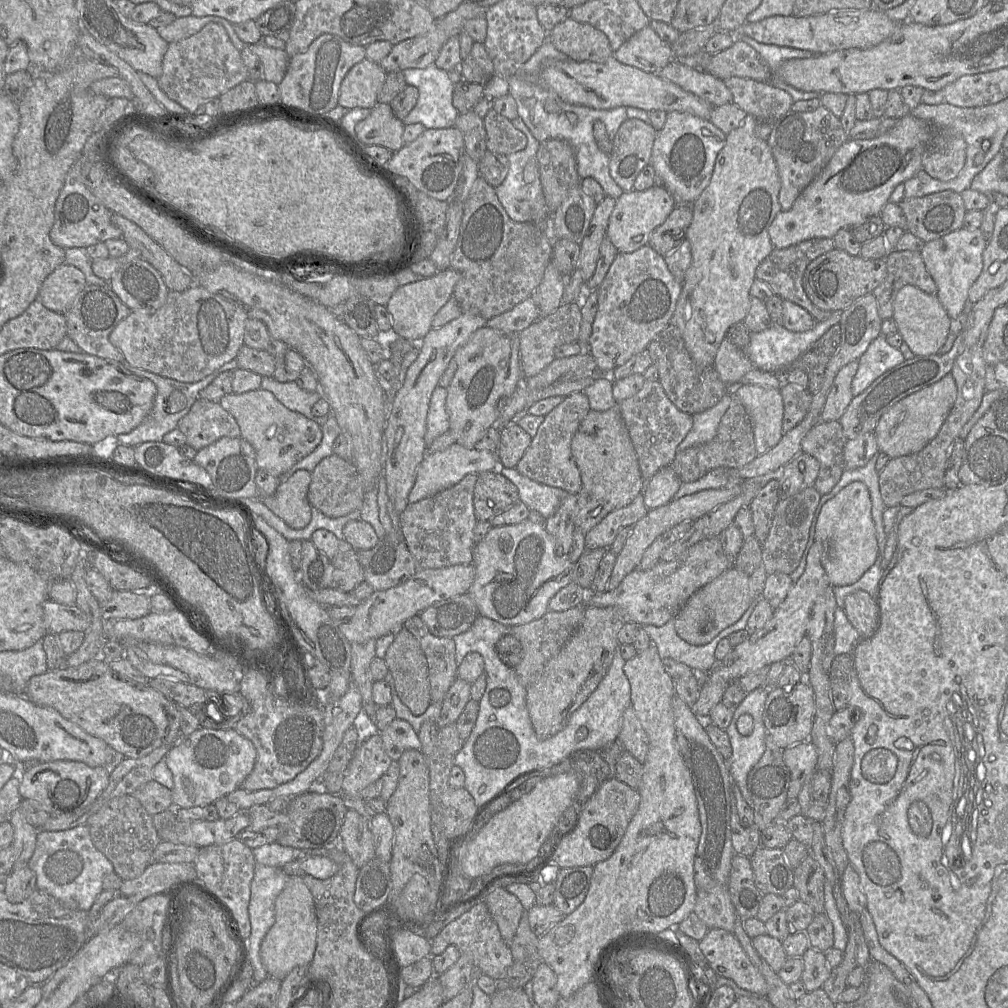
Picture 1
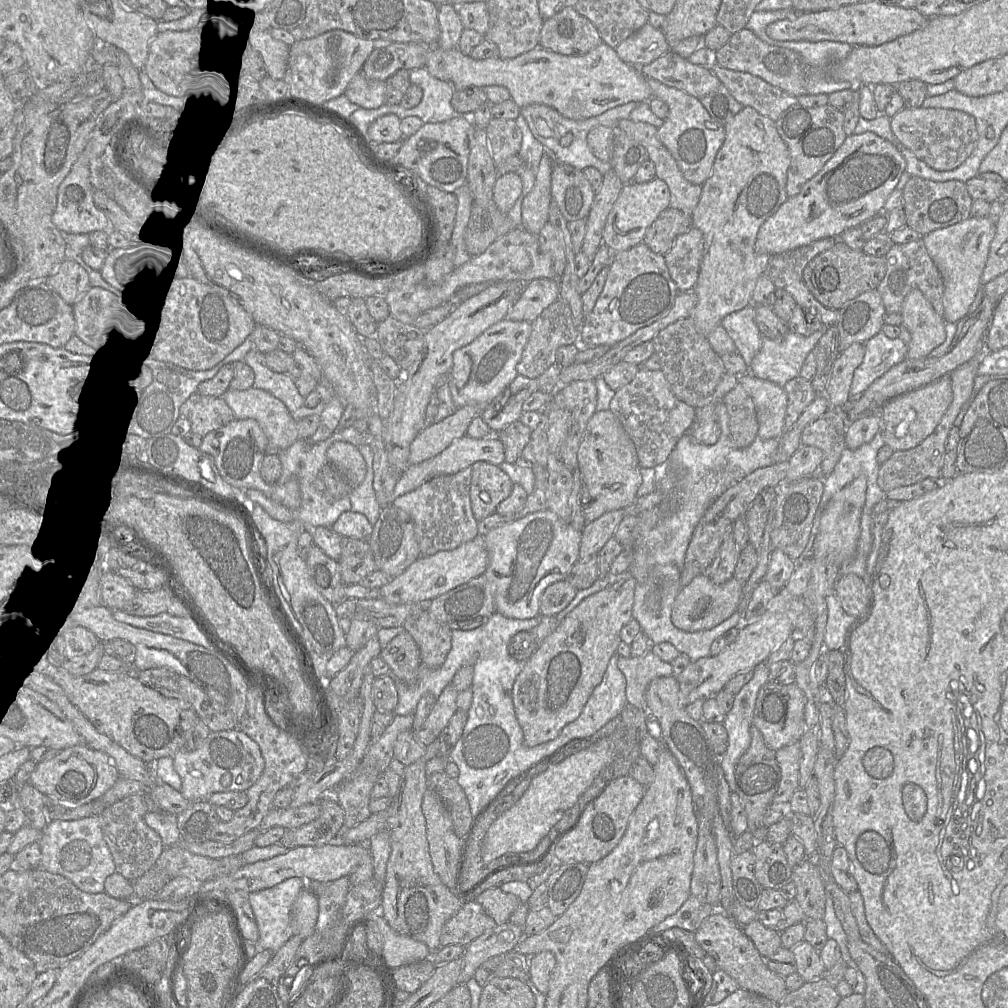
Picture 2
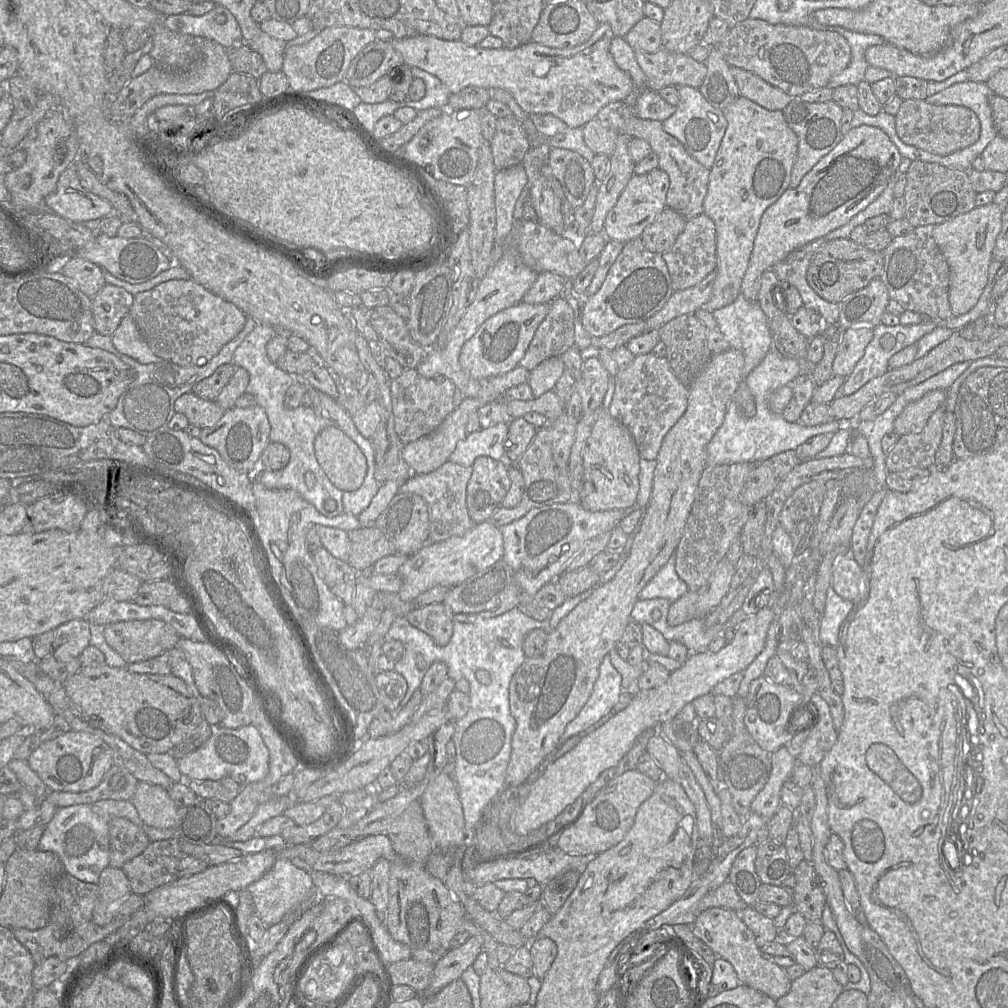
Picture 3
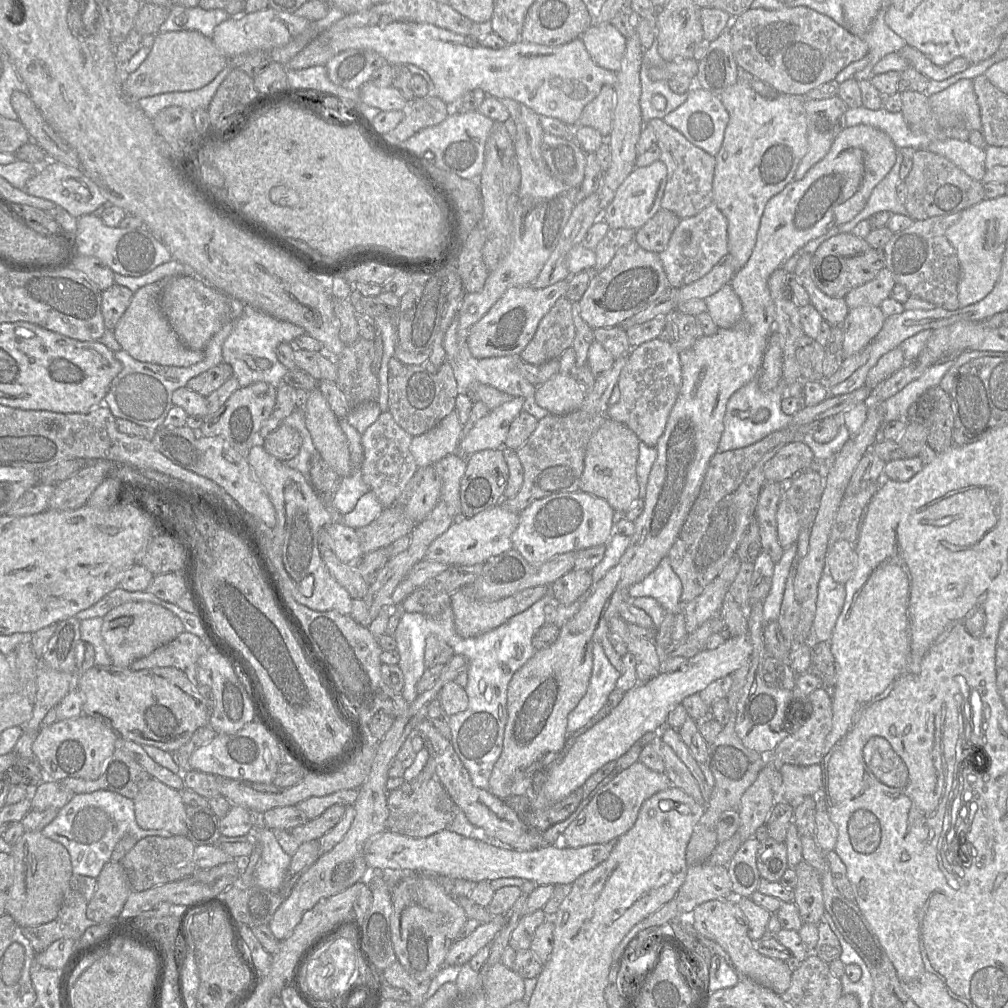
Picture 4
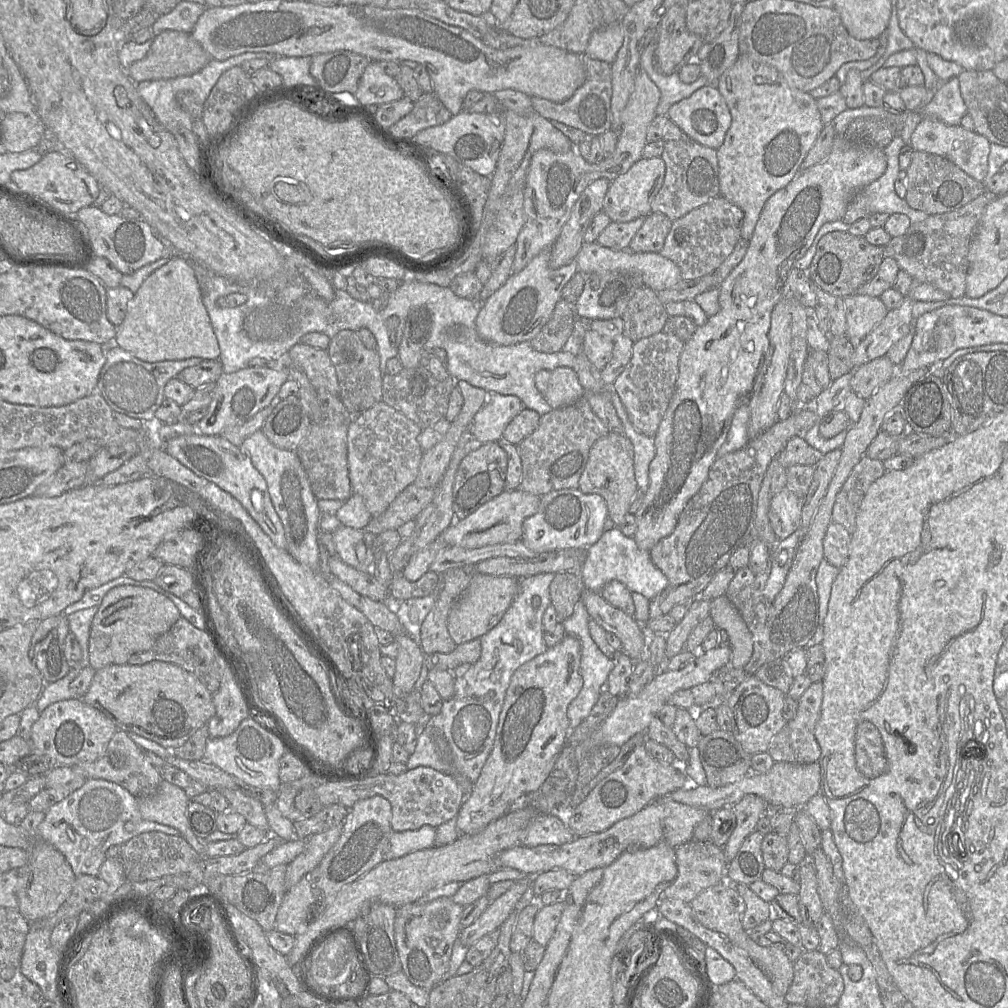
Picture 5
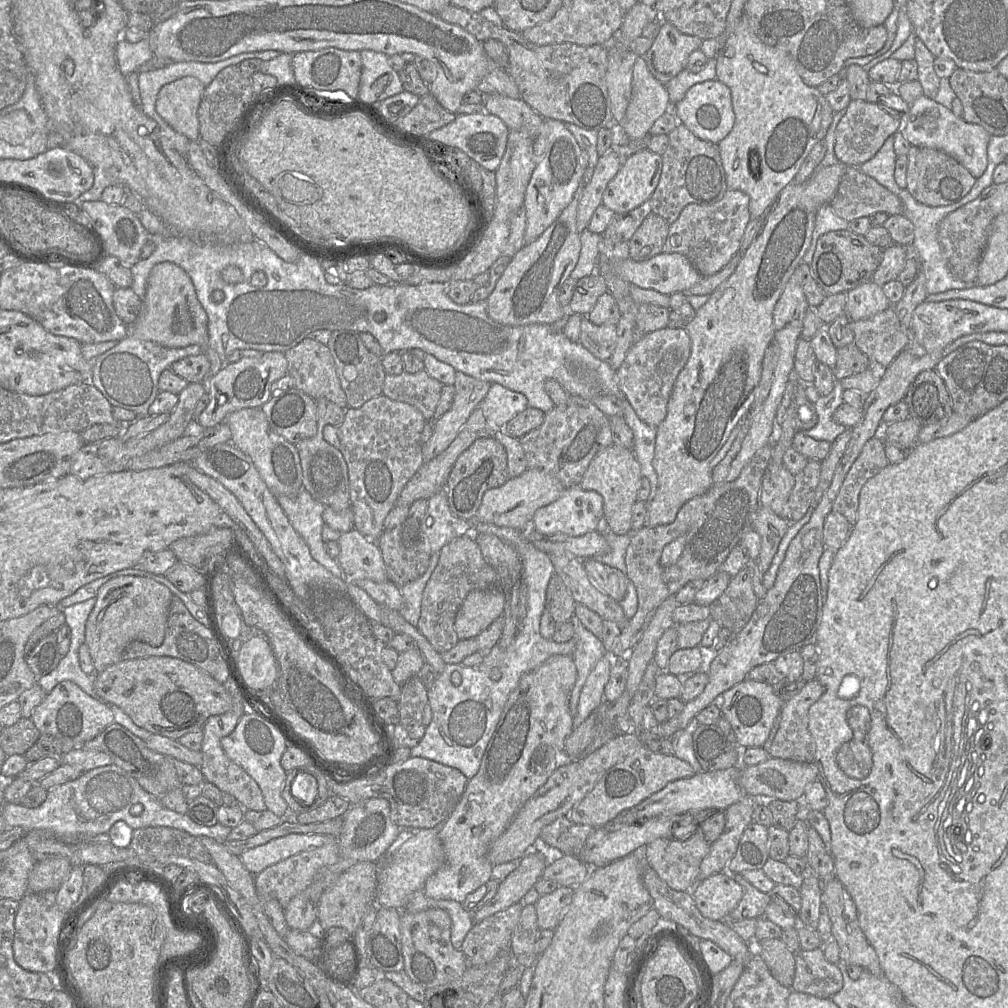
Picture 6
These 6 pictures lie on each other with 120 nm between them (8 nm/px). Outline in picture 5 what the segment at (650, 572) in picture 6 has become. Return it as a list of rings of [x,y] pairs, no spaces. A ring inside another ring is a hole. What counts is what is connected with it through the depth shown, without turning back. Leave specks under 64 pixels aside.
[[[798,408],[785,420],[777,421],[772,427],[750,439],[743,448],[717,457],[711,466],[708,477],[700,490],[688,501],[683,509],[674,531],[661,539],[650,551],[654,565],[668,578],[667,587],[650,600],[649,620],[669,614],[671,609],[687,599],[700,596],[714,575],[728,565],[730,556],[745,543],[755,538],[754,521],[758,494],[768,465],[785,448],[787,442],[796,435],[803,435],[817,421],[817,415],[811,408]]]

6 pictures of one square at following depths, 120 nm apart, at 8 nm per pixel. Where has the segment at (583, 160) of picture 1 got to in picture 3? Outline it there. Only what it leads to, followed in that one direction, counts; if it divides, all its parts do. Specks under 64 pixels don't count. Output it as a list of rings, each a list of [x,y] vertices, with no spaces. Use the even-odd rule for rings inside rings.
[[[529,114],[529,117],[542,134],[544,144],[577,152],[591,163],[596,154],[585,144],[582,128],[568,127],[551,114]]]

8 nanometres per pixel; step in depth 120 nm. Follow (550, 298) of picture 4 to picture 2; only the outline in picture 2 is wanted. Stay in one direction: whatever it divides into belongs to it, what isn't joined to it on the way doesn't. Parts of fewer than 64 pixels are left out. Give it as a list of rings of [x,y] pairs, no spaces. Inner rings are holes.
[[[503,319],[485,330],[470,344],[454,352],[448,385],[457,408],[490,404],[516,378],[516,366],[531,331],[532,322]]]

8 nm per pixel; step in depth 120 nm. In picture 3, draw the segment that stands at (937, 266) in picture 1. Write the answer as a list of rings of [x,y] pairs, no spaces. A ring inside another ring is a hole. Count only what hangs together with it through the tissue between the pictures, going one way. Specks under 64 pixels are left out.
[[[992,202],[935,225],[932,235],[950,271],[949,304],[953,316],[969,312],[977,304],[988,282],[993,250],[1002,228],[1002,214],[1003,209]]]

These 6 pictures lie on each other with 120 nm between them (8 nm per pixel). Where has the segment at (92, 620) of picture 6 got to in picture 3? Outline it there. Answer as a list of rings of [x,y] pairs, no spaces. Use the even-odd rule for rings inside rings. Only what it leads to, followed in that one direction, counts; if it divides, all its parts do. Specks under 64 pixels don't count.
[[[131,620],[110,623],[104,628],[107,644],[125,660],[127,664],[155,658],[175,647],[180,639],[176,630],[163,620]]]

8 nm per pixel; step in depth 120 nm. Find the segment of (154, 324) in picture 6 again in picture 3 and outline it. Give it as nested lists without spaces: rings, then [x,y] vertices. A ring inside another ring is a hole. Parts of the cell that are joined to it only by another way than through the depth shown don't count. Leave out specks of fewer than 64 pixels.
[[[129,314],[121,320],[111,338],[114,347],[121,354],[127,355],[141,364],[165,361],[151,351]]]

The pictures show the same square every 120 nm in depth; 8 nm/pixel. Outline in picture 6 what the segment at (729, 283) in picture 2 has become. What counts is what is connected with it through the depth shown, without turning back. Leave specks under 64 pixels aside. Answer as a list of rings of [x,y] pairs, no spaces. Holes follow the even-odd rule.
[[[744,12],[714,59],[716,79],[729,87],[735,114],[732,130],[717,144],[726,185],[729,190],[742,191],[749,197],[751,219],[762,219],[779,192],[794,182],[794,176],[813,146],[825,137],[835,112],[825,95],[804,83],[786,51],[763,43],[753,33]]]

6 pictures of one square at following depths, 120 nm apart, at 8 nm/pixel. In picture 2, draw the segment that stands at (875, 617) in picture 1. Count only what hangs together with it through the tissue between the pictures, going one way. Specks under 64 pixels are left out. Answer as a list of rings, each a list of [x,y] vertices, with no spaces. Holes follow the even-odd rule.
[[[856,574],[842,576],[835,584],[835,594],[845,612],[853,617],[865,614],[871,603],[871,591]]]

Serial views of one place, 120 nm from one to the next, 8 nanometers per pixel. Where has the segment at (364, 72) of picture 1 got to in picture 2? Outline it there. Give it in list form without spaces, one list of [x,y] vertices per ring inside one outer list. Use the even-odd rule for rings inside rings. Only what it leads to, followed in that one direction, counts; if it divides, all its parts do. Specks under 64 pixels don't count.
[[[359,71],[347,85],[344,95],[354,104],[365,109],[375,109],[385,104],[386,83],[369,80]]]

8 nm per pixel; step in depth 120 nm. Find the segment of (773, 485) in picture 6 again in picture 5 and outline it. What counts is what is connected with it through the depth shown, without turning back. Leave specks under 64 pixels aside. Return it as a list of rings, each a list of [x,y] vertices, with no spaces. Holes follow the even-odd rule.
[[[784,487],[770,502],[769,520],[779,540],[790,536],[801,526],[803,498]]]

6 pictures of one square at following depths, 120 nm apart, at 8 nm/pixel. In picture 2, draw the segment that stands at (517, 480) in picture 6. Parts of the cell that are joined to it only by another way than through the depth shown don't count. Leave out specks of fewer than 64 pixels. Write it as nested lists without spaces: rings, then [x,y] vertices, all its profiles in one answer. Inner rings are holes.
[[[477,535],[473,540],[459,547],[439,551],[431,556],[421,556],[402,574],[391,578],[390,582],[379,588],[379,597],[390,604],[417,603],[432,600],[448,591],[482,575],[488,566],[488,554],[484,535]]]

